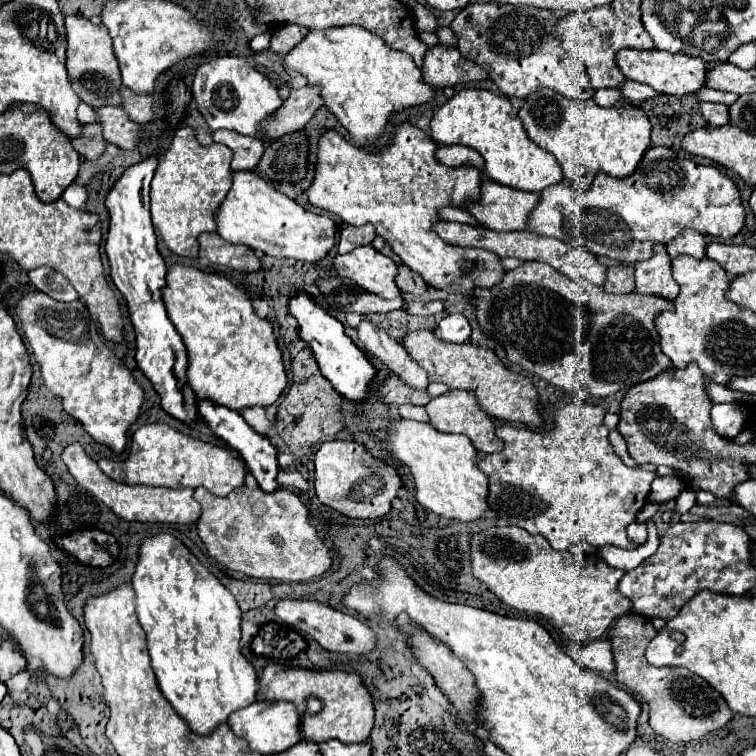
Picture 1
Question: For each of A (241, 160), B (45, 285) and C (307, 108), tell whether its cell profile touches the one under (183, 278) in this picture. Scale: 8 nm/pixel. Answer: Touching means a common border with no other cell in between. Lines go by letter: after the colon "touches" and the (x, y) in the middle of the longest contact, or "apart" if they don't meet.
A: apart
B: apart
C: apart

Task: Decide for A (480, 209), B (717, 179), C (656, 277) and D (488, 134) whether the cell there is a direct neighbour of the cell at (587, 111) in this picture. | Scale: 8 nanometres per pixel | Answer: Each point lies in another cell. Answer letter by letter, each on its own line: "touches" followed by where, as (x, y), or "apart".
A: apart
B: touches (606, 174)
C: apart
D: touches (540, 146)

